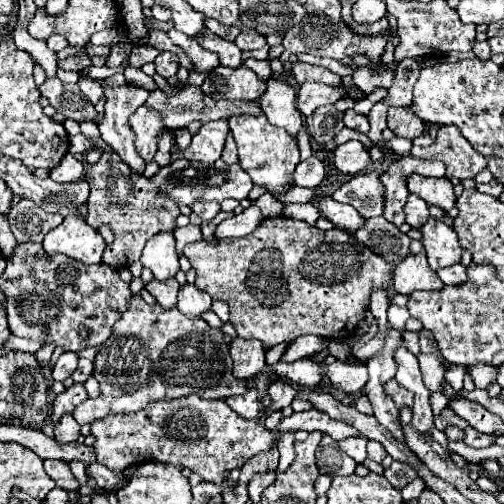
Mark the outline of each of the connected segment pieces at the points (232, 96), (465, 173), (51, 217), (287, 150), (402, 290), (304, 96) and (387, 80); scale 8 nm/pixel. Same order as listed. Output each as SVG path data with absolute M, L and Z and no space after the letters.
M245 64L239 68L217 66L209 72L201 90L213 100L245 100L253 102L265 92L265 82L257 78Z
M441 126L435 144L427 148L413 148L413 156L427 160L441 160L447 166L447 178L475 178L485 166L485 158L467 144L461 132L453 126Z
M27 198L11 208L7 218L17 242L43 242L45 234L63 222L61 214L49 214Z
M249 114L231 116L229 128L231 128L237 148L239 148L239 162L245 168L245 172L249 172L251 180L257 186L265 186L271 194L287 192L289 186L293 184L295 166L299 164L297 140L293 136L289 136L289 132L285 132L281 128L273 128L265 120L263 114L259 114L259 116L249 116Z
M409 254L393 272L393 288L397 294L411 294L415 290L439 290L443 282L429 268L425 254Z
M305 82L299 86L299 92L301 94L297 96L297 108L303 116L311 116L319 106L335 104L337 100L345 98L343 86L327 86L319 82Z
M385 66L383 72L375 72L375 68L357 68L353 72L353 84L365 92L365 94L371 94L375 92L377 88L391 88L393 84L393 70L389 70Z

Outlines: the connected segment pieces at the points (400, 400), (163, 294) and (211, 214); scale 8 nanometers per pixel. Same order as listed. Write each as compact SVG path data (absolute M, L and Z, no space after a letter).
M389 380L385 384L385 392L393 398L393 402L397 404L397 408L403 408L403 406L411 406L413 404L413 392L405 390L403 386L399 386L395 380Z
M169 278L165 282L151 280L145 284L145 290L163 306L163 308L173 308L177 306L177 292L179 292L179 282L175 278Z
M197 202L197 204L191 204L191 210L205 222L213 220L217 216L217 212L221 210L219 204L213 204L213 202Z

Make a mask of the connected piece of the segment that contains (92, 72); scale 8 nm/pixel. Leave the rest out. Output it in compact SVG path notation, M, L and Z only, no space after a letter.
M91 65L89 68L85 68L85 70L83 70L82 72L84 74L87 74L87 76L90 78L105 80L106 78L111 77L116 73L122 73L124 68L124 65L113 68L108 66L96 67Z

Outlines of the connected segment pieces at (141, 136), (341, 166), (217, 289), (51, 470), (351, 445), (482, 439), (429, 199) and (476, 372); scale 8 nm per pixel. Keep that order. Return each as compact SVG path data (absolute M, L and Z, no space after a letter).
M141 106L141 108L137 108L137 112L133 112L129 122L135 132L137 152L141 154L141 158L145 162L151 162L157 152L157 138L165 132L161 114L149 110L147 106Z
M349 140L335 148L333 166L343 174L357 174L369 166L369 152L363 148L359 140Z
M285 216L265 218L243 238L221 238L217 244L207 240L187 244L183 254L197 270L197 288L207 292L213 300L225 300L229 304L231 324L237 336L261 340L265 352L281 342L293 342L303 334L315 334L327 340L353 336L359 320L369 310L371 290L387 290L391 282L391 266L345 230L331 228L323 232L307 222Z
M43 460L43 462L45 462L45 472L57 482L59 488L63 488L67 492L77 492L79 482L75 480L67 462L63 462L63 460Z
M347 438L347 440L341 440L341 442L337 442L339 444L339 448L347 454L347 456L351 456L357 464L363 464L365 462L365 458L367 458L367 450L365 450L365 444L367 444L367 438Z
M469 428L465 430L465 444L471 448L485 448L485 446L491 446L493 442L495 442L495 436L485 436Z
M419 174L407 176L407 190L411 194L417 194L427 204L439 206L443 210L449 210L455 206L455 194L453 184L447 178L425 178Z
M477 362L477 364L469 366L469 374L471 374L477 388L487 388L495 378L495 368L491 364Z

